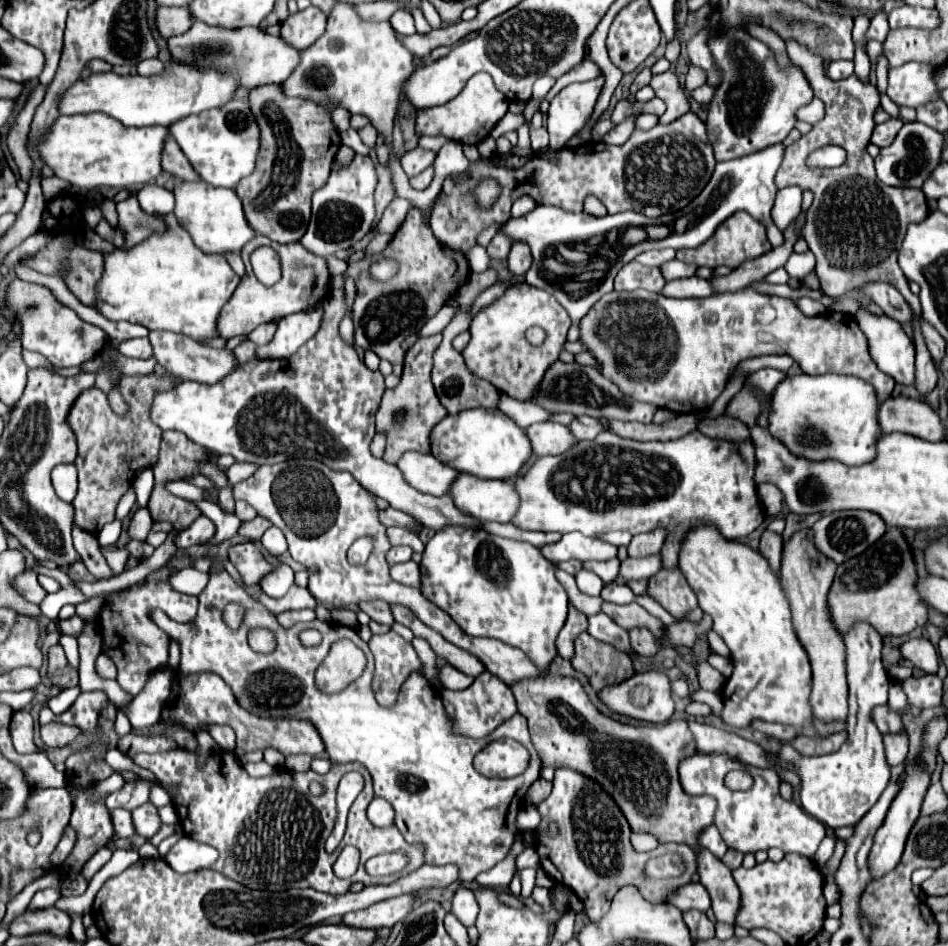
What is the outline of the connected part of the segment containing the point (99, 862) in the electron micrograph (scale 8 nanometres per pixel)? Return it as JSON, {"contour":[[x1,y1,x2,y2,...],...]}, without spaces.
{"contour":[[109,848,99,850,99,852,97,852,97,854,95,854,95,856,93,856,93,858,91,858,91,860,89,860,85,866,83,866,83,874,85,874,85,876,91,880,91,878,93,878,93,874,95,874,99,868,103,868,103,866,109,862,112,854,113,852]]}

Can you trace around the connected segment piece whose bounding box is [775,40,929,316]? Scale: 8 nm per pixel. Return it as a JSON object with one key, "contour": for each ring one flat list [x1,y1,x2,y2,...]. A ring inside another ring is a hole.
{"contour":[[785,40,785,46,787,46,789,58,793,58,793,62,799,64,799,68,805,72,815,96,825,102,825,118,821,122,813,124,809,134,803,134,801,140,797,140,795,144,785,148,783,162,781,162,777,176,775,176,777,188,785,188,785,186,795,184,795,186,807,188,815,194,813,206,805,212,805,228,801,228,801,236,805,238,805,242,809,244,809,250,817,258,815,270,817,270,817,276,821,280,821,292,831,296,831,298,839,298,843,294,857,292,861,288,861,284,865,284,865,282,889,282,911,304,915,316,919,316,921,314,919,298,915,294,911,294,911,290,909,290,909,282,907,282,907,278,903,276,903,272,897,264,897,252,899,252,901,242,905,238,907,226,913,224,913,222,925,220,929,216,929,206,927,206,925,194,917,188,893,188,893,186,877,182,873,158,867,154,867,144,869,144,871,132,875,128,873,112,875,112,875,108,879,108,877,88,871,82,863,84,855,74,845,78,845,80,835,82,827,76,825,60,821,60,821,56,817,56,815,52,811,52,809,48,805,48,797,40],[825,144,839,144,847,150,847,162,843,164,843,168,813,170,813,168,805,166,809,152,815,150,815,148,821,148]]}

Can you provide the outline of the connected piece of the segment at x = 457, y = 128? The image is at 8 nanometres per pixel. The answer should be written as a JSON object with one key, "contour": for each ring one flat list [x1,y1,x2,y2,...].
{"contour":[[479,72,469,78,469,82,461,90,461,94,457,98,453,98,449,104,417,110,415,132,417,132,417,136,445,136,453,142,475,146,489,136,493,126,505,116,507,108,509,108,509,102,495,88,493,78,485,72]]}

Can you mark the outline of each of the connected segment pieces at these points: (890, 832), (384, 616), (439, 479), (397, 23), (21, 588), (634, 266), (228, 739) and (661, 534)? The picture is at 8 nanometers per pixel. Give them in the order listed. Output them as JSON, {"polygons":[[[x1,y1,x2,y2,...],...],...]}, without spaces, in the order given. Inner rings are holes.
{"polygons":[[[915,758,909,760,907,768,905,768,905,774,903,774,903,786,901,786,901,792,897,794,897,798,893,800,889,812,887,812,887,818,883,822,883,826,877,830,875,834,875,840,873,840,873,848,871,848,871,854,869,854,869,874,873,880,879,880,879,876,885,876,889,874,889,870,893,870,899,860,901,860,901,854,903,854,903,846,905,846,905,840,909,836,909,828,913,828,917,816,919,816,919,808,921,808,921,802,923,802,923,796,929,788,929,774,913,764,917,762]],[[375,600,375,602,361,602,359,608,375,622,379,624,387,624,387,626,393,626,393,612,391,612,391,606,381,602,381,600]],[[403,452,397,468,405,476,405,482,419,492,443,496,449,492,451,482,457,478,457,470,439,462,433,454,419,452]],[[397,10,393,16,391,16,391,26,399,32,399,34,415,34,415,24,413,24,413,16,409,12,403,12,403,10]],[[29,570,21,572,21,576,17,576,17,580,13,580,13,588,29,602,37,602,41,604,41,600,45,598,45,590,41,588,41,584,37,582,37,576]],[[629,262,621,268,621,272,615,276,615,290,649,290,649,292,661,292,665,284,665,278,661,276,659,268,649,268,639,262]],[[215,726,207,730,221,748,235,748,235,732,229,726]],[[655,530,655,532,649,532,649,534,635,534,631,544,629,544,629,552,635,552,637,558,657,554,663,546,665,534,667,534,665,530]]]}

